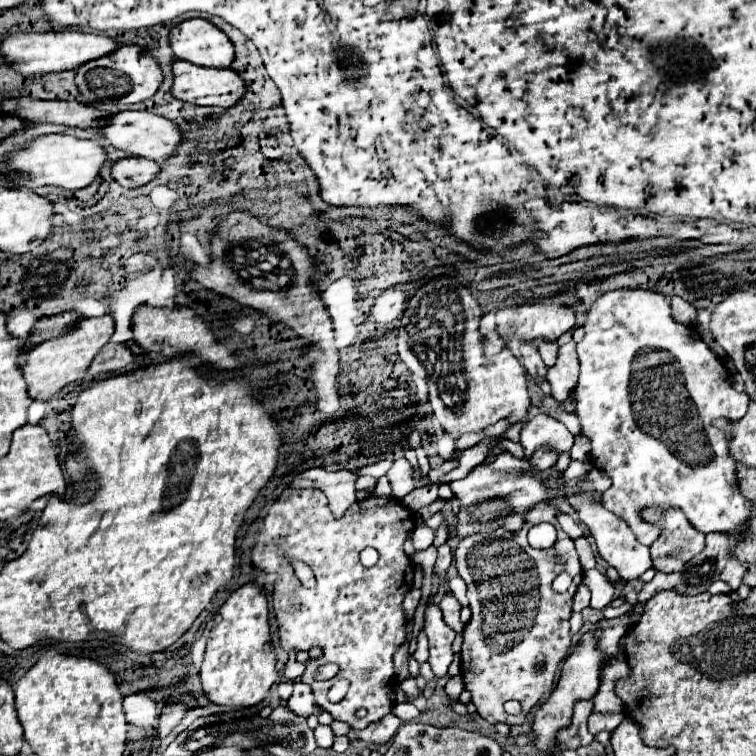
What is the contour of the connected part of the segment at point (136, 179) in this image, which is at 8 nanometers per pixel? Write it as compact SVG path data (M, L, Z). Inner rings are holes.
M126 158L114 164L112 176L122 188L140 188L148 182L152 182L160 174L160 166L146 158Z

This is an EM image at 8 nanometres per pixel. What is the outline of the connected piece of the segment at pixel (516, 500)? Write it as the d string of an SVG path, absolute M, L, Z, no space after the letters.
M510 452L500 454L492 464L476 466L466 478L452 482L450 488L452 488L452 492L458 494L458 500L462 502L462 506L478 506L488 500L504 500L506 506L534 506L536 502L542 502L550 494L560 496L560 498L568 496L566 488L550 490L548 484L536 480L536 474L532 472L530 464L526 460L514 458Z

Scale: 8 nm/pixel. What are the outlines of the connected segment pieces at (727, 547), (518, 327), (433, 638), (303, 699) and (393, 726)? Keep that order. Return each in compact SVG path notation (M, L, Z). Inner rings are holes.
M708 534L706 548L700 554L696 554L680 572L674 572L674 574L656 572L656 576L648 584L644 584L644 588L640 590L638 604L646 604L656 592L664 592L664 590L674 590L678 594L696 596L696 594L706 592L710 588L710 584L716 580L724 580L730 586L730 592L736 592L738 586L742 584L744 566L738 566L738 562L734 562L734 558L730 558L730 550L734 550L734 538L726 538L726 534Z
M534 302L524 306L500 306L496 312L496 326L500 338L508 344L510 340L534 342L534 340L558 340L562 334L574 328L574 308L556 306L552 302Z
M430 604L426 608L426 624L424 624L424 632L428 634L428 642L430 642L430 660L428 664L432 666L434 674L446 676L448 666L452 662L452 642L456 638L456 632L442 620L442 610L436 604Z
M296 682L294 684L294 694L288 700L288 710L298 714L298 716L308 718L310 714L314 714L314 706L316 706L314 704L314 694L312 694L310 686L304 684L304 682Z
M388 714L386 718L370 724L364 730L360 730L356 738L366 742L366 746L384 746L394 738L394 734L398 732L400 726L402 726L402 720L396 718L394 714Z

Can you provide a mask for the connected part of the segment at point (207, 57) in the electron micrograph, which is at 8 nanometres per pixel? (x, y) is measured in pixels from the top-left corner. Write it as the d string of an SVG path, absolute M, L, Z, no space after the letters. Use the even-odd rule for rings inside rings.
M186 20L172 28L170 46L176 58L204 68L230 68L236 58L230 38L210 20Z

